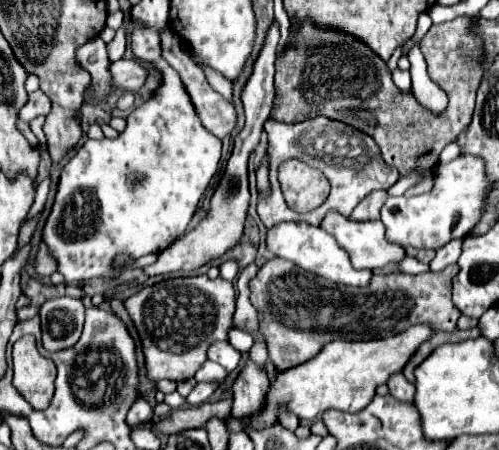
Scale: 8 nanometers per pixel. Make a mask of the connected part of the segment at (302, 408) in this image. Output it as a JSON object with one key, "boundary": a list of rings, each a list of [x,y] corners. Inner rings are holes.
{"boundary":[[[415,324],[411,328],[407,328],[405,332],[401,334],[395,334],[391,338],[381,338],[381,340],[363,340],[363,342],[347,342],[347,340],[333,340],[329,342],[315,358],[311,358],[309,362],[305,364],[299,364],[295,368],[289,368],[285,372],[279,372],[275,384],[271,384],[269,388],[269,394],[267,394],[267,406],[263,410],[263,414],[255,416],[251,422],[251,426],[271,426],[273,420],[277,420],[277,406],[281,402],[285,402],[285,406],[297,414],[301,420],[307,420],[307,422],[315,422],[317,416],[321,416],[325,410],[329,408],[335,408],[335,410],[341,410],[341,412],[349,412],[349,414],[357,414],[361,412],[375,396],[375,390],[377,386],[381,384],[387,384],[387,380],[401,372],[405,368],[405,364],[409,362],[409,358],[417,352],[417,348],[427,342],[431,336],[433,336],[433,328],[427,326],[427,324]]]}

